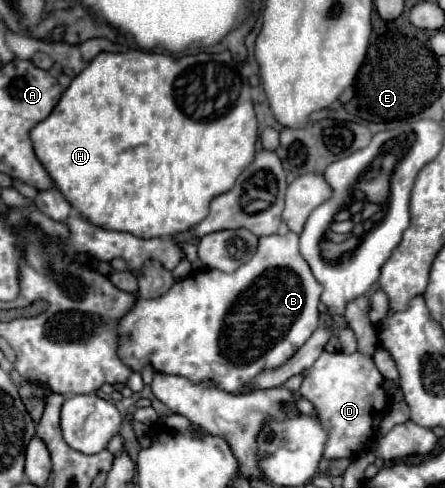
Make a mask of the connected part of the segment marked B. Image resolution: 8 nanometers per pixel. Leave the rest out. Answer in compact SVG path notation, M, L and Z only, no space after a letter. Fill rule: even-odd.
M288 232L284 236L262 236L258 250L238 270L226 274L222 270L198 270L174 282L174 286L160 298L138 296L134 306L118 320L118 358L134 372L152 366L154 372L180 374L192 378L208 378L230 394L240 394L252 388L254 378L264 370L284 366L296 350L312 336L320 322L318 302L322 286L310 272L310 266L298 252L298 236Z

